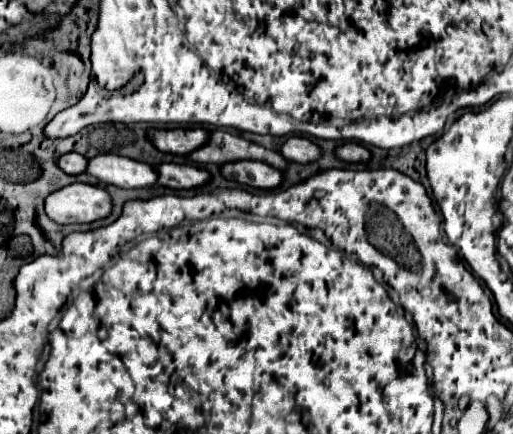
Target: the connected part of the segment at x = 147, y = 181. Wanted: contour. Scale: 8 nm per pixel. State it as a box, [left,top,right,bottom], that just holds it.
[86,153,156,189]

